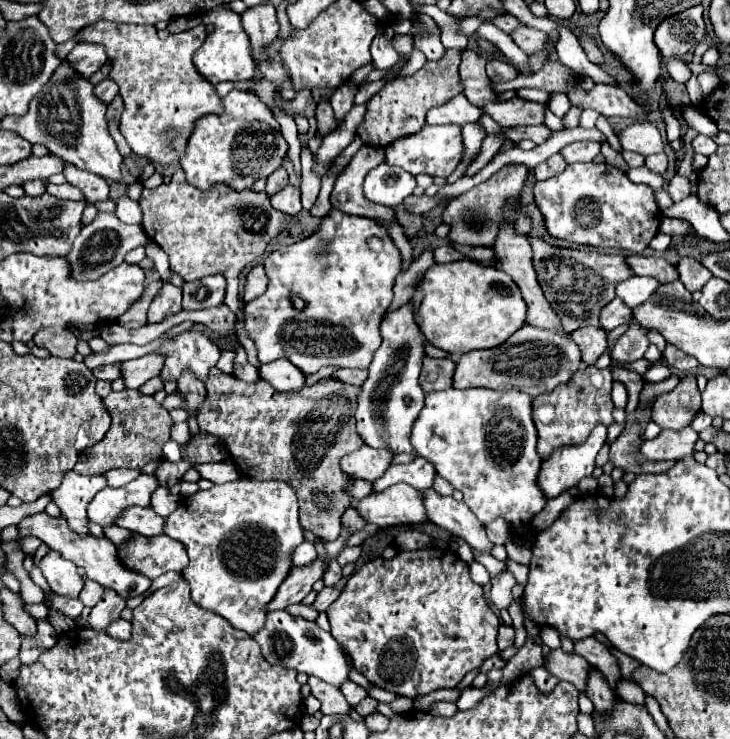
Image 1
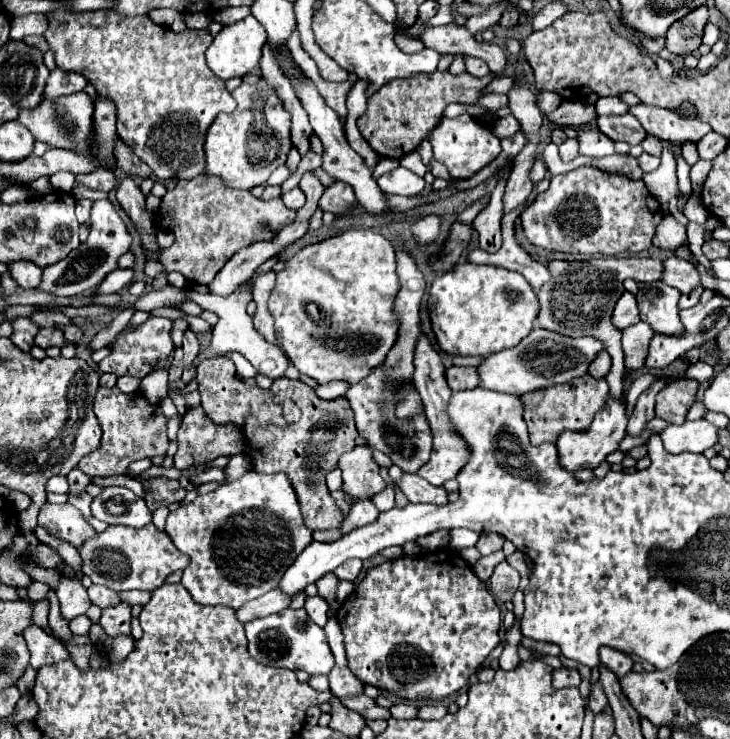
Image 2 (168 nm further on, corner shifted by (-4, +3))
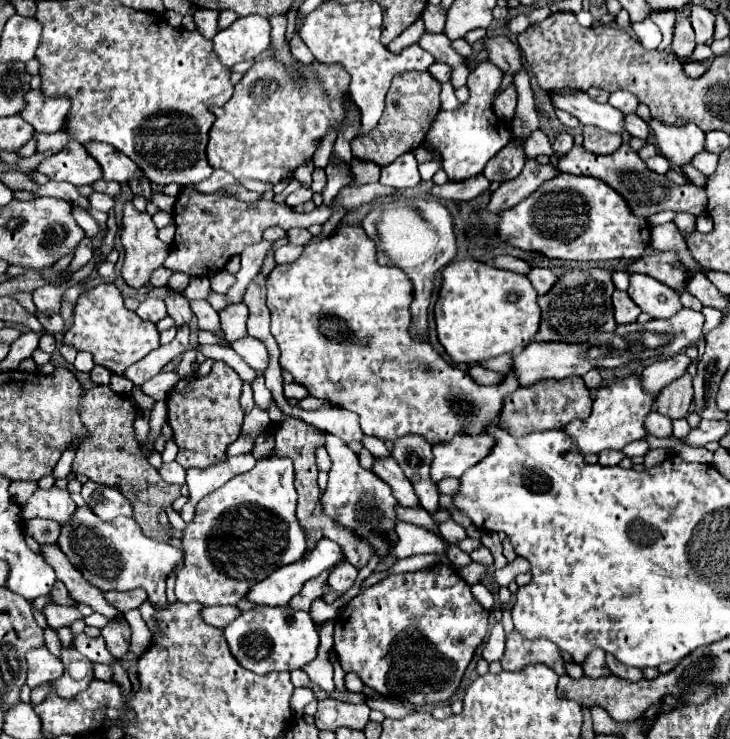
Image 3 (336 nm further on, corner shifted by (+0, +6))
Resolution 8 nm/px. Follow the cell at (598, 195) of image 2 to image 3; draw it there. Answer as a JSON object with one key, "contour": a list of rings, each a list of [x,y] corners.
{"contour":[[[560,173],[558,177],[542,183],[530,197],[520,201],[508,211],[500,211],[496,223],[496,237],[512,247],[540,253],[548,259],[564,261],[612,261],[612,259],[638,259],[650,243],[650,223],[628,211],[626,201],[606,183],[596,177],[576,177]]]}

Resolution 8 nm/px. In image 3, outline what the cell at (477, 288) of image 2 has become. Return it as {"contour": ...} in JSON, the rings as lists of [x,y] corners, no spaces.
{"contour":[[[474,259],[452,261],[446,265],[434,315],[438,339],[446,353],[452,361],[468,365],[524,349],[534,339],[540,325],[538,293],[530,279]]]}

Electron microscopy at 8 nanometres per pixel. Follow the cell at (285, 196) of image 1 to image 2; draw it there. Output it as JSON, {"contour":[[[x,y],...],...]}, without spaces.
{"contour":[[[296,186],[296,188],[292,188],[290,192],[282,194],[282,202],[284,202],[288,208],[298,210],[298,208],[302,208],[302,206],[304,206],[306,198],[304,198],[304,192],[302,192],[302,190]]]}

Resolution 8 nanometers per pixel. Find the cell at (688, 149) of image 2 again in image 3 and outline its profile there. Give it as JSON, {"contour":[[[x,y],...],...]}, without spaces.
{"contour":[[[686,165],[686,167],[682,167],[682,171],[688,175],[688,179],[694,183],[694,185],[698,185],[698,187],[706,187],[706,175],[704,173],[700,173],[698,169],[694,169],[694,167],[690,167],[690,165]]]}

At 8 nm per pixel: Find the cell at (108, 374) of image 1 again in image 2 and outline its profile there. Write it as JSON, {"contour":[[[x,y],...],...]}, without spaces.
{"contour":[[[148,318],[138,328],[124,330],[112,342],[112,354],[106,356],[98,364],[98,370],[100,372],[112,372],[116,376],[128,374],[128,376],[134,376],[134,378],[144,378],[148,372],[154,370],[154,366],[160,360],[166,360],[172,354],[172,350],[174,350],[174,344],[170,340],[172,324],[174,324],[174,320],[170,320],[170,318]]]}

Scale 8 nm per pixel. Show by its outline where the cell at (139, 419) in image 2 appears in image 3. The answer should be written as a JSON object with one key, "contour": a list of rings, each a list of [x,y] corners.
{"contour":[[[108,385],[88,389],[80,401],[80,419],[88,429],[88,439],[80,443],[72,471],[84,473],[90,481],[96,481],[100,485],[118,487],[132,503],[134,521],[142,527],[144,535],[156,541],[168,541],[170,533],[164,525],[158,523],[158,513],[166,511],[166,507],[170,507],[180,497],[180,487],[166,483],[140,451],[132,427],[136,413],[138,409],[130,401],[130,397],[116,395]]]}

